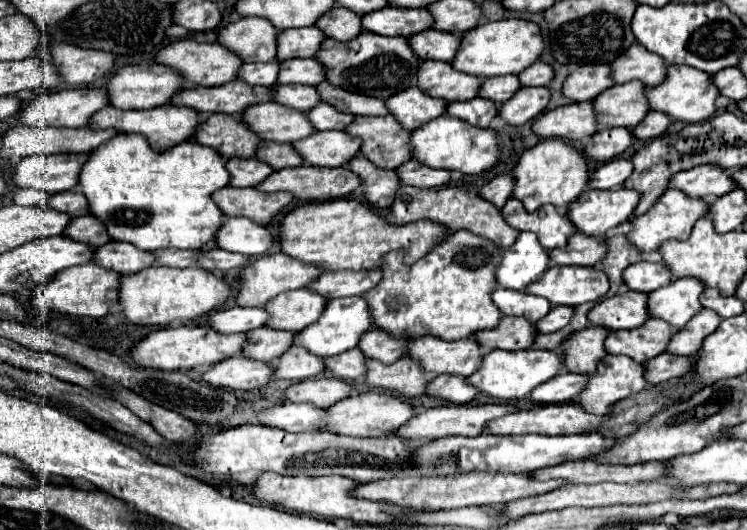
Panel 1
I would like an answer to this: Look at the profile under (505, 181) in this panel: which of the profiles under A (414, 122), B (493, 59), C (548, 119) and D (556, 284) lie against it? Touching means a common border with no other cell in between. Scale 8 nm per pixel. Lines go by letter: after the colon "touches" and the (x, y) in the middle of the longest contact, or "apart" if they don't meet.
A: apart
B: apart
C: apart
D: apart

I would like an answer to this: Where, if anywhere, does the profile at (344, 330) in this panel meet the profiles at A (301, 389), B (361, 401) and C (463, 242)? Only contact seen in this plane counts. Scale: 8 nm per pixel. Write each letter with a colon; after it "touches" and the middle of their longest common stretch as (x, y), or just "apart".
A: apart
B: apart
C: touches (369, 309)

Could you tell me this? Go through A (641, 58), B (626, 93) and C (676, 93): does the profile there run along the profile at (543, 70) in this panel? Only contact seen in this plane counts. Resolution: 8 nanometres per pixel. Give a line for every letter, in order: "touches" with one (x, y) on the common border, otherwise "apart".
A: apart
B: apart
C: apart

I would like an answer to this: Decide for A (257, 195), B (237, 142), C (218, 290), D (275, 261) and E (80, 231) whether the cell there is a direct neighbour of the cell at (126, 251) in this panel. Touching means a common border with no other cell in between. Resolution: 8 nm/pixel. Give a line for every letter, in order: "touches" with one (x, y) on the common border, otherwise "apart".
A: apart
B: apart
C: touches (139, 270)
D: apart
E: touches (104, 243)

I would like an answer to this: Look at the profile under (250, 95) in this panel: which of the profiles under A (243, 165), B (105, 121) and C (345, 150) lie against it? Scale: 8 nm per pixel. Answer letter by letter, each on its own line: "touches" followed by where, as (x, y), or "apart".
A: apart
B: touches (188, 107)
C: apart

